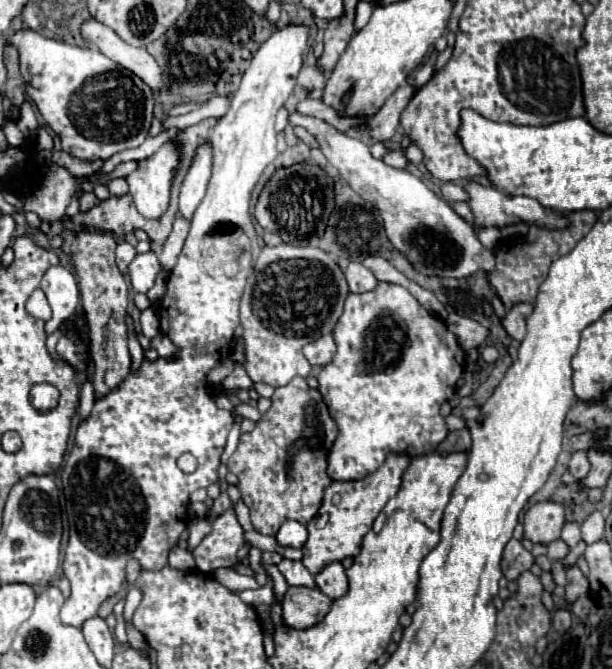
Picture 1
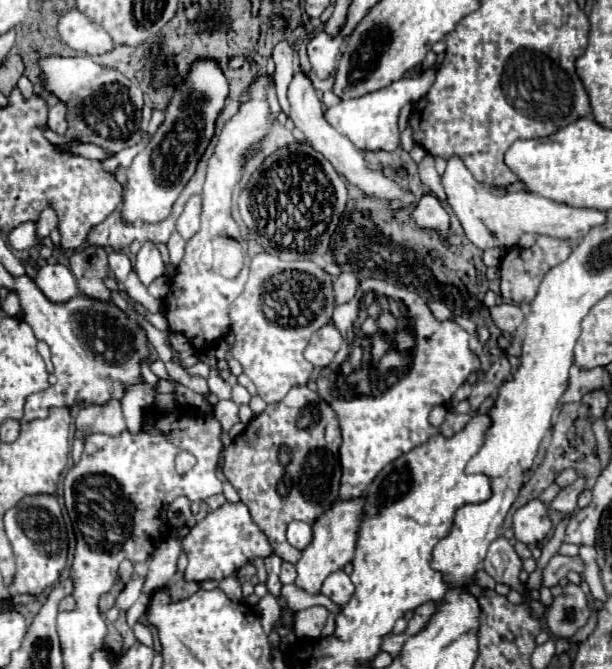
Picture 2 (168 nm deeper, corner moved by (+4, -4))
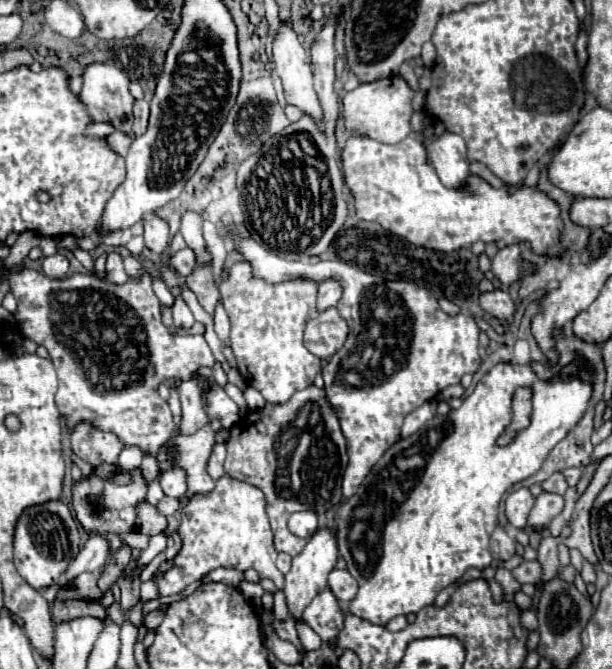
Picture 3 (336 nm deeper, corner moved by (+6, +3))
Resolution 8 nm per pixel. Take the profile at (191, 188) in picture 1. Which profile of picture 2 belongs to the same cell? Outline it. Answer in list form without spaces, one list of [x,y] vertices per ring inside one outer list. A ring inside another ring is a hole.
[[[193,196],[183,214],[177,218],[177,232],[189,240],[191,236],[195,236],[195,232],[199,232],[199,224],[201,224],[201,198]]]

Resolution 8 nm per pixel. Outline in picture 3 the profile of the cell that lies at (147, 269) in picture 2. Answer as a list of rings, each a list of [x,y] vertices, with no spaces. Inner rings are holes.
[[[147,215],[143,237],[145,237],[147,249],[151,249],[155,253],[163,253],[169,247],[169,225],[155,215]]]

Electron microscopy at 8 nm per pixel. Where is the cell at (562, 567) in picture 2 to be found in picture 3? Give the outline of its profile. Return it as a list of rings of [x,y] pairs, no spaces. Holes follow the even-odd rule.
[[[523,561],[517,569],[511,571],[515,579],[519,579],[519,583],[539,583],[543,577],[543,569],[539,561]]]

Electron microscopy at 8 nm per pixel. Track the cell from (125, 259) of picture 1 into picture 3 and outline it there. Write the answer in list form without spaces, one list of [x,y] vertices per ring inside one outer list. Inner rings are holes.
[[[109,253],[107,255],[107,267],[105,267],[105,271],[107,271],[105,281],[117,283],[117,285],[127,283],[127,273],[123,269],[123,257],[119,253]]]

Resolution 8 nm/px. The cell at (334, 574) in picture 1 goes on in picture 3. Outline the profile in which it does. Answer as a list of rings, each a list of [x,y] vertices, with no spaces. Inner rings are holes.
[[[333,569],[329,573],[327,587],[333,591],[333,595],[341,601],[343,607],[347,607],[347,603],[357,595],[357,581],[347,569]]]

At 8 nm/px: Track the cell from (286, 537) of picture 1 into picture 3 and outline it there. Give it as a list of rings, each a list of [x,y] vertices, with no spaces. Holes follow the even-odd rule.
[[[301,511],[293,513],[289,517],[289,531],[297,537],[309,539],[317,531],[317,515],[313,511]]]

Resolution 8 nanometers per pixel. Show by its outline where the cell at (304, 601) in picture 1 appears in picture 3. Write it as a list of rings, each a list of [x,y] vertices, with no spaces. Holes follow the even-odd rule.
[[[331,589],[321,591],[303,611],[303,621],[323,639],[323,643],[335,639],[343,629],[343,613],[339,601]]]

